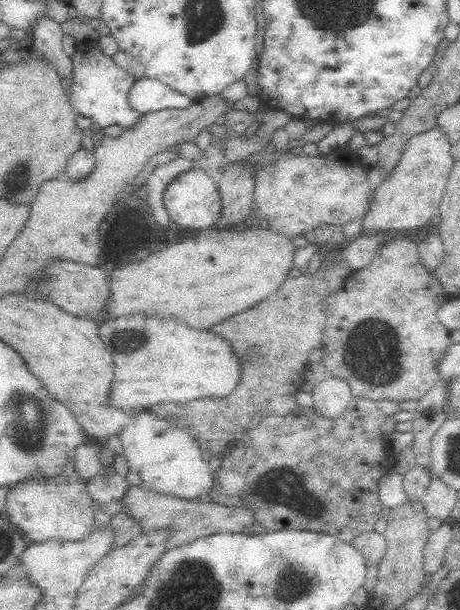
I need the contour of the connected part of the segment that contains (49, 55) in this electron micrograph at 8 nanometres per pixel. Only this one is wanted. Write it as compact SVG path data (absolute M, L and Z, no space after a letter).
M45 16L35 28L34 44L30 51L43 55L55 65L57 74L62 78L65 87L71 87L76 77L75 65L63 48L62 28L57 22Z

